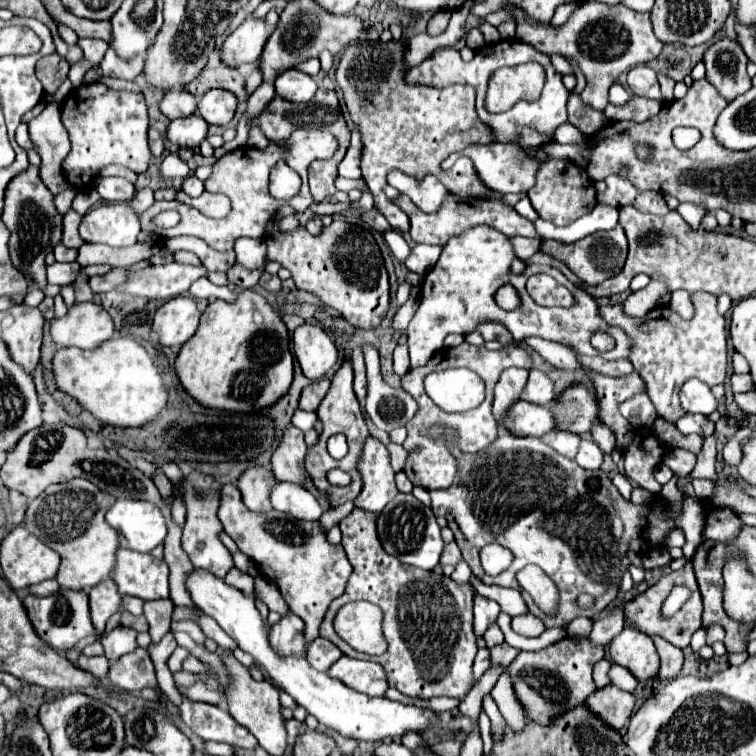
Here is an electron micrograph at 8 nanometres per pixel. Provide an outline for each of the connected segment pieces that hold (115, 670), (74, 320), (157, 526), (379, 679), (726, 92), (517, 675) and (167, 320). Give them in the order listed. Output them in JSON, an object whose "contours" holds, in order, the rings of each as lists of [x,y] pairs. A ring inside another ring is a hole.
{"contours":[[[[135,649],[123,655],[117,663],[111,665],[109,679],[119,689],[125,689],[131,693],[139,693],[145,687],[153,687],[153,689],[159,687],[147,649]]],[[[75,303],[65,317],[51,321],[51,337],[57,347],[97,349],[115,333],[109,313],[95,303]]],[[[119,499],[107,511],[107,523],[119,531],[121,547],[149,553],[167,537],[167,523],[157,505],[137,499]]],[[[343,655],[339,661],[335,661],[331,665],[331,669],[327,673],[331,677],[343,681],[347,687],[367,693],[367,695],[383,697],[385,691],[389,689],[387,673],[375,661],[359,661],[359,659],[351,659],[351,657]]],[[[721,37],[703,55],[707,67],[707,79],[729,101],[751,89],[747,75],[747,55],[735,39]]],[[[565,637],[555,645],[535,653],[521,651],[509,665],[513,689],[519,703],[527,709],[533,721],[547,725],[553,717],[581,705],[597,689],[591,671],[593,665],[603,659],[603,655],[605,647],[591,643],[589,637]]],[[[175,297],[163,303],[153,319],[153,333],[165,347],[183,345],[199,327],[201,311],[193,297]]]]}

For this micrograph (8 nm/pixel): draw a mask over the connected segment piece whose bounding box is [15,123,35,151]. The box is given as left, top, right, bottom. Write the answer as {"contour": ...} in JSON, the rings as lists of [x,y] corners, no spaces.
{"contour":[[[21,123],[21,125],[17,127],[17,135],[15,135],[15,139],[17,139],[19,147],[23,147],[23,149],[33,149],[33,151],[35,151],[33,141],[29,141],[31,137],[29,137],[29,131],[27,131],[27,125],[25,125],[25,123]]]}

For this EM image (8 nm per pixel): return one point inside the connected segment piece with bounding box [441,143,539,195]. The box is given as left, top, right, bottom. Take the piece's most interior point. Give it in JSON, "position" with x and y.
{"position":[497,166]}

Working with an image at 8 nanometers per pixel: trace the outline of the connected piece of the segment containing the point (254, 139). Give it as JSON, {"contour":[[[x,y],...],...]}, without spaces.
{"contour":[[[251,125],[251,131],[249,131],[249,139],[247,139],[247,145],[251,145],[251,147],[257,147],[257,149],[265,149],[267,145],[269,145],[269,141],[267,141],[267,137],[255,127],[255,125]]]}

